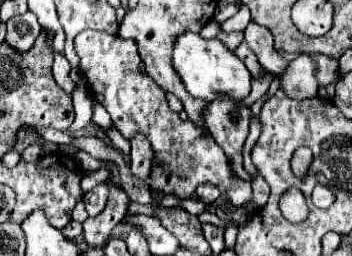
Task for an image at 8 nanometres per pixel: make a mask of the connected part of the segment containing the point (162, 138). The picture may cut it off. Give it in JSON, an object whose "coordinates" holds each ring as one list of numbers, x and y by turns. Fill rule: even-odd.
{"coordinates":[[87,29,75,37,75,51,81,59,79,71,89,83,89,89,99,95,103,93,103,107,111,115,115,127,125,139,145,135,153,147,153,165,149,175,151,199,157,203,163,195,175,195,181,201,193,197,197,185,210,183,229,195,235,207,241,207,251,199,251,183,231,175,227,157,213,137,197,127,189,119,181,119,179,113,171,111,165,99,165,91,149,77,139,73,141,57,133,39,121,39,115,33]]}

